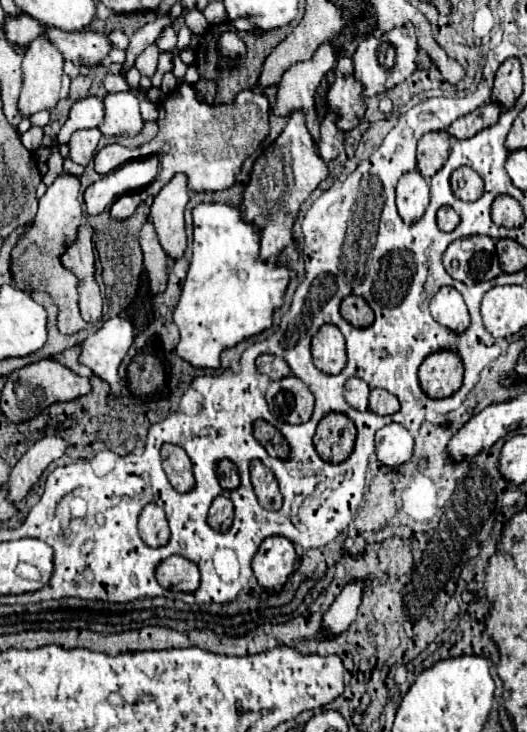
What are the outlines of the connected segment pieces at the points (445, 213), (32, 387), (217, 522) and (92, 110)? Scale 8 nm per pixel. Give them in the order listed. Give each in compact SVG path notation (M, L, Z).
M441 206L441 208L437 210L437 224L439 224L439 228L441 228L443 232L451 232L451 230L457 228L459 216L455 214L455 210L453 210L451 206Z
M39 360L7 376L7 382L1 394L1 410L11 422L25 422L25 420L35 418L47 406L61 402L61 400L75 400L87 394L89 390L91 390L89 378L77 376L75 372L71 372L69 368L65 368L63 364L55 360Z
M217 496L209 508L209 526L217 532L225 532L233 522L233 502L227 496Z
M87 96L81 98L73 104L73 108L69 110L67 122L63 124L59 136L57 136L57 144L67 144L69 136L75 130L83 130L83 128L97 128L99 122L103 120L103 100L97 96Z

